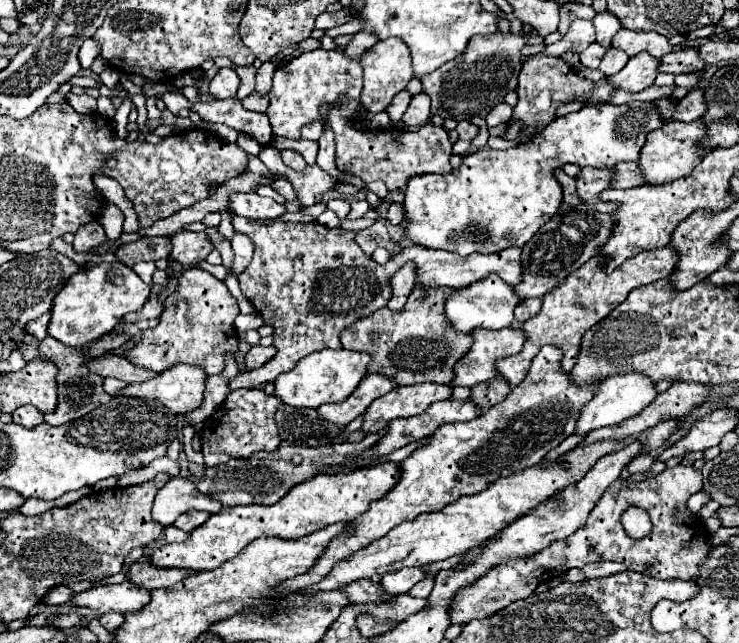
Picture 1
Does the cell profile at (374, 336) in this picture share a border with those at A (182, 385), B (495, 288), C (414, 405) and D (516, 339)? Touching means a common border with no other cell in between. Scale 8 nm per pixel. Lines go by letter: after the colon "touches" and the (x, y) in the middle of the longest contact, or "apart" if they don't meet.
A: apart
B: touches (448, 320)
C: touches (423, 382)
D: touches (462, 357)

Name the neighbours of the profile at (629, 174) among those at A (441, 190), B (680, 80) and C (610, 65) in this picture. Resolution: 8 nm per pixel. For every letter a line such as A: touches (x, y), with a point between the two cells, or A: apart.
A: touches (626, 161)
B: apart
C: apart

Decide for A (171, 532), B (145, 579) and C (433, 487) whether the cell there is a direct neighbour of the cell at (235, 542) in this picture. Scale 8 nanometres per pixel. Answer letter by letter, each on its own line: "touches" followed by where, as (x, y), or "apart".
A: touches (178, 542)
B: touches (170, 568)
C: touches (384, 494)

